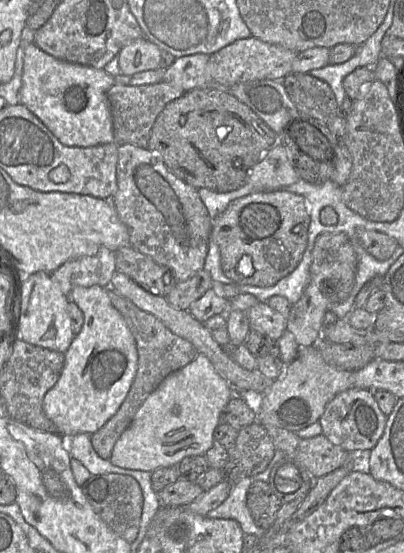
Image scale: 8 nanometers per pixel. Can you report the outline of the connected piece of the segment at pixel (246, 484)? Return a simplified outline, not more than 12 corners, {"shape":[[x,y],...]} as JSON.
{"shape":[[270,467],[255,477],[242,477],[207,516],[236,520],[245,535],[261,537],[247,506],[255,479],[269,483]]}

